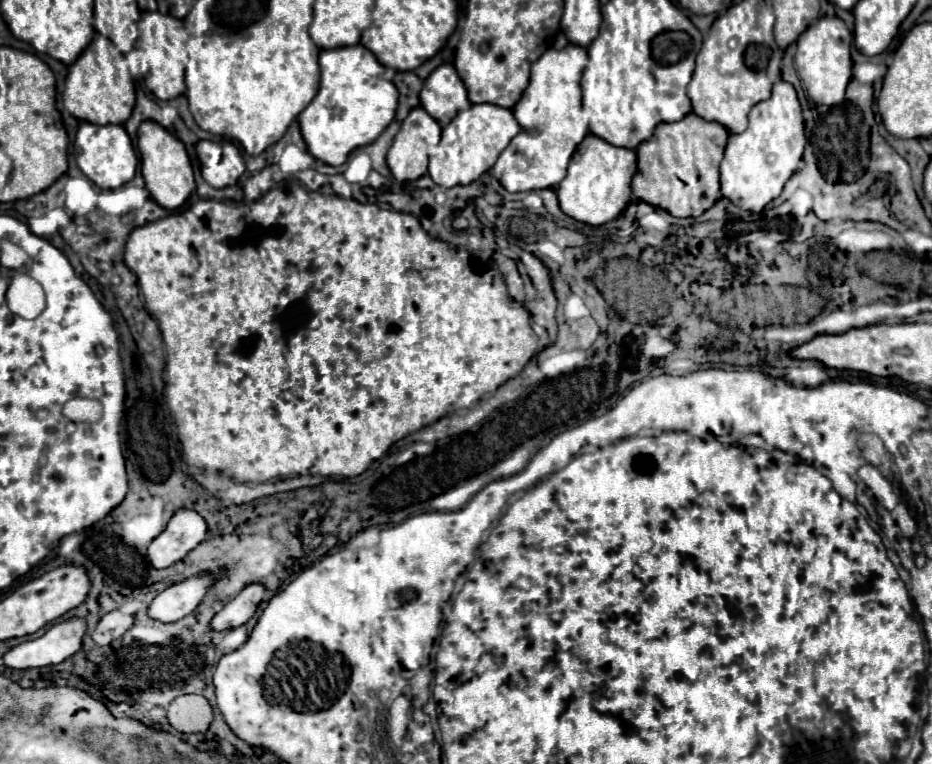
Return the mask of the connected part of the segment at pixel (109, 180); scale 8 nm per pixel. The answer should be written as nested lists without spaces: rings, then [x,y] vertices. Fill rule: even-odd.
[[[82,121],[76,133],[74,149],[76,149],[76,163],[80,171],[90,181],[94,181],[100,189],[118,189],[124,183],[134,179],[138,159],[136,159],[132,141],[122,125],[94,125],[94,123]]]

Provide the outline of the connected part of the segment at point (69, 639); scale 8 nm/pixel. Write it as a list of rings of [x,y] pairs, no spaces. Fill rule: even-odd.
[[[70,617],[50,627],[42,637],[12,647],[4,655],[4,663],[12,669],[32,669],[62,663],[82,647],[84,633],[86,619]]]

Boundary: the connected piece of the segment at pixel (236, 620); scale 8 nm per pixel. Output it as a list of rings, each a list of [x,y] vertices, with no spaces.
[[[254,583],[254,585],[244,587],[220,613],[214,615],[212,629],[224,631],[224,629],[244,625],[256,613],[256,609],[262,603],[266,593],[268,593],[268,589],[262,583]]]

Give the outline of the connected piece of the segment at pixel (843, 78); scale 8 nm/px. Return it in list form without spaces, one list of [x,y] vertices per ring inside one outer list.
[[[820,17],[816,23],[808,27],[798,39],[798,51],[794,55],[794,67],[806,89],[808,97],[818,105],[840,105],[844,101],[846,85],[852,77],[852,33],[840,17]]]

